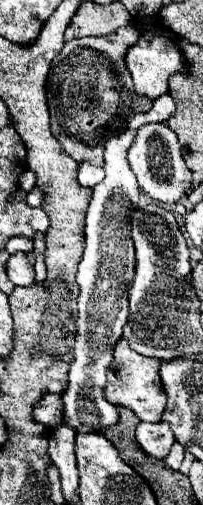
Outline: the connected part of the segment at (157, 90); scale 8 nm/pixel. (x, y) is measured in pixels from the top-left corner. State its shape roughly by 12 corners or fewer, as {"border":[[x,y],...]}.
{"border":[[139,16],[125,62],[135,92],[155,100],[183,74],[179,40],[159,16]]}

